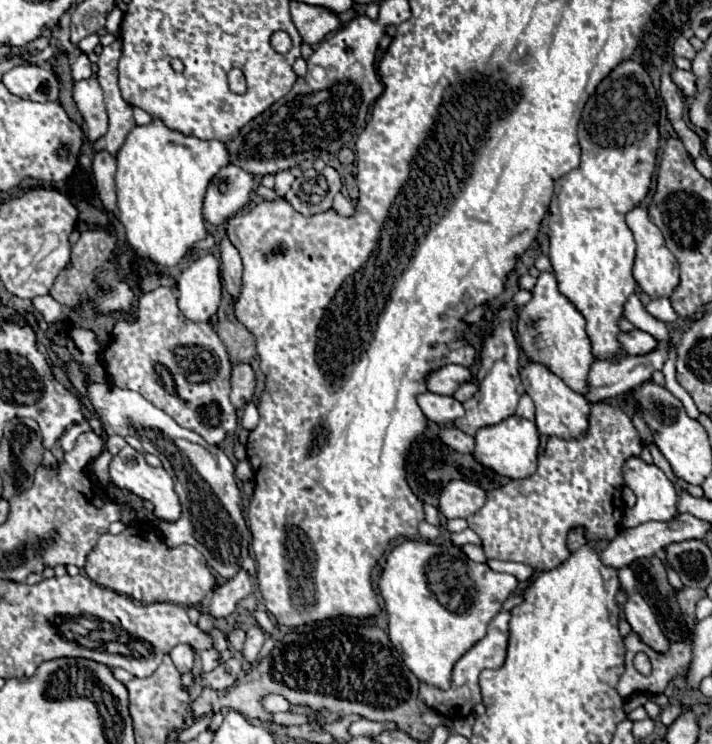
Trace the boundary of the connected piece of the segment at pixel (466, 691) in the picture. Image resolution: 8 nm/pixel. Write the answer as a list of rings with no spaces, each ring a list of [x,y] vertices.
[[[504,610],[500,612],[488,626],[488,634],[486,638],[482,638],[478,644],[474,644],[454,666],[454,672],[452,672],[452,686],[448,690],[438,690],[434,686],[428,686],[428,684],[420,684],[420,696],[422,696],[422,702],[434,710],[438,710],[442,716],[446,718],[464,718],[468,716],[474,706],[478,702],[482,702],[482,696],[480,696],[480,686],[478,686],[478,676],[482,670],[486,668],[500,668],[506,660],[506,648],[508,648],[508,622],[510,622],[510,612]]]

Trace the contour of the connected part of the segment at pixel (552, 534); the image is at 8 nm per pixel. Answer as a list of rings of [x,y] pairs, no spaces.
[[[606,400],[592,404],[590,428],[582,440],[562,440],[552,436],[546,444],[546,452],[538,458],[536,474],[524,480],[508,482],[498,490],[490,490],[486,504],[474,516],[468,518],[468,526],[482,538],[486,558],[522,562],[538,572],[546,572],[568,560],[568,532],[574,528],[582,528],[590,542],[614,540],[620,532],[624,512],[622,464],[630,456],[640,456],[640,450],[642,442],[632,420],[616,404],[610,404]]]

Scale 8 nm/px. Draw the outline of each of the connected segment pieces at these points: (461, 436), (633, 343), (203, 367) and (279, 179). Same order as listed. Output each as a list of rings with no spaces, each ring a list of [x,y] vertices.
[[[442,428],[440,430],[440,438],[444,444],[448,444],[450,448],[454,448],[456,452],[462,452],[462,454],[472,454],[474,452],[474,438],[464,434],[462,430],[458,428]]]
[[[634,328],[630,332],[620,332],[618,342],[620,342],[622,350],[628,354],[646,354],[646,352],[652,352],[658,344],[656,338],[652,338],[648,332],[642,332],[638,328]]]
[[[170,288],[140,296],[134,314],[114,324],[110,346],[102,358],[114,386],[142,394],[180,426],[200,434],[208,444],[220,444],[234,436],[238,416],[228,400],[232,370],[228,352],[210,324],[194,324],[178,312],[176,296]]]
[[[286,170],[286,172],[278,172],[278,174],[276,174],[276,186],[274,186],[274,190],[276,190],[280,196],[284,196],[284,194],[290,190],[292,182],[294,182],[294,176],[292,176],[288,170]]]

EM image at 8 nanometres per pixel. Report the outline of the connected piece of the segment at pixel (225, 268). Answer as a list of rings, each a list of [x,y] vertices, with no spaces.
[[[222,238],[218,242],[218,252],[220,252],[220,270],[222,270],[224,286],[232,294],[232,298],[238,298],[238,292],[240,292],[240,286],[242,286],[240,254],[228,238]]]

